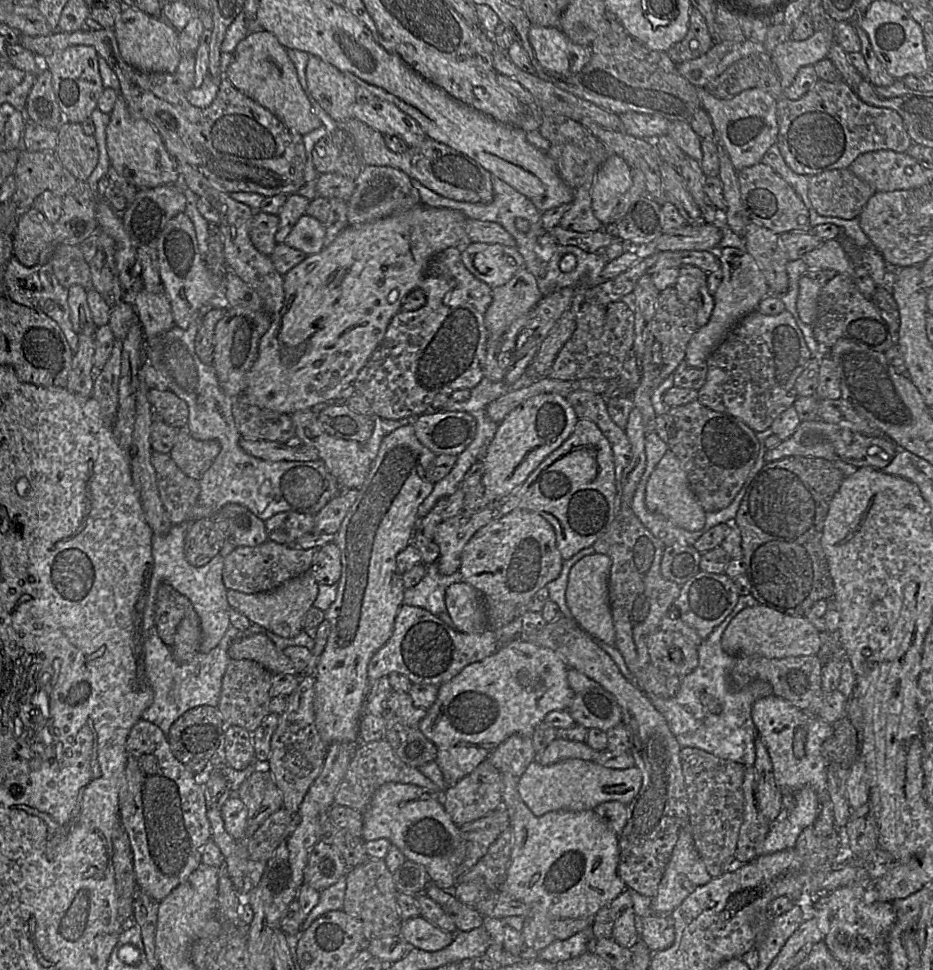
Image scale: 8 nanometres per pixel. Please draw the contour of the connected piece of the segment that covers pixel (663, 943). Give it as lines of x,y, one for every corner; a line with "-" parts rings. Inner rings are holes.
651,915
637,919
638,937
652,953
669,948
675,940
675,930
670,916

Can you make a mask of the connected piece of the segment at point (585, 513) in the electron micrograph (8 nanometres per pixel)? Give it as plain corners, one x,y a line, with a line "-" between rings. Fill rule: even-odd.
579,419
572,434
529,475
510,496
496,504
496,517
525,509
545,518
554,528
556,547
568,560
593,546
615,520
615,459
609,440
589,419

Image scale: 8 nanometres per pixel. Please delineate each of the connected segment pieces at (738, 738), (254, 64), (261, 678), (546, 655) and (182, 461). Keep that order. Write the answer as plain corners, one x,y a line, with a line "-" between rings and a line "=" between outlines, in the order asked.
752,595
740,596
732,612
697,646
698,664
688,675
680,678
679,690
671,698
650,696
654,708
665,718
671,732
681,748
696,748
717,758
742,764
745,768
754,767
756,762
755,740
757,730
752,720
752,706
756,700
773,695
769,682
756,680
745,687
734,686
729,674
738,656
731,656
723,651
721,639
731,621
744,609
759,605
=
265,30
249,33
238,43
234,51
234,60
225,71
225,75
236,89
269,110
291,130
305,135
321,126
321,120
314,114
311,103
301,87
287,49
274,34
=
230,659
222,680
218,710
226,725
235,725
252,733
270,714
270,688
273,674
253,660
=
513,640
493,655
467,665
451,680
440,685
437,699
420,722
419,729
437,748
435,761
447,786
455,785
471,773
510,736
532,735
549,712
568,710
576,694
568,683
568,669
565,660
551,649
=
182,428
169,454
182,472
199,480
213,464
220,450
219,441
195,439

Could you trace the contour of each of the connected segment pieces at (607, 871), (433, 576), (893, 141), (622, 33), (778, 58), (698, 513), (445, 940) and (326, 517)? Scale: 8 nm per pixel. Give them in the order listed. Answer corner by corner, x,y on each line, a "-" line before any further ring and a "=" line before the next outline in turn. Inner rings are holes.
511,772
501,773
502,808
510,819
513,842
506,877
499,891
529,907
521,934
525,946
540,952
556,940
551,933
552,924
562,919
593,919
603,906
624,892
626,885
618,874
619,836
609,825
594,810
557,810
535,816
520,797
520,778
=
437,562
427,566
424,578
414,587
405,589
403,605
420,607
439,617
442,612
447,611
446,589
464,579
459,570
451,575
442,575
=
819,79
800,99
782,97
777,101
777,144
787,165
801,175
815,176
829,170
847,169
863,153
877,150
902,153
913,144
903,118
895,110
863,102
845,81
832,83
=
608,12
610,31
591,45
591,57
581,71
561,75
546,71
535,54
531,63
535,73
561,90
592,102
616,115
633,111
661,116
670,122
687,121
701,108
697,87
677,70
667,51
655,51
630,36
614,14
=
834,24
814,32
805,40
788,39
779,44
771,53
772,63
778,73
782,91
786,90
796,77
798,70
814,65
827,57
834,39
=
669,450
649,477
645,490
645,505
650,513
661,515
676,527
687,531
699,531
705,525
706,512
692,492
679,459
=
421,916
402,920
400,936
413,948
434,952
447,947
454,933
444,931
=
359,489
345,490
315,515
313,532
336,534
357,499

